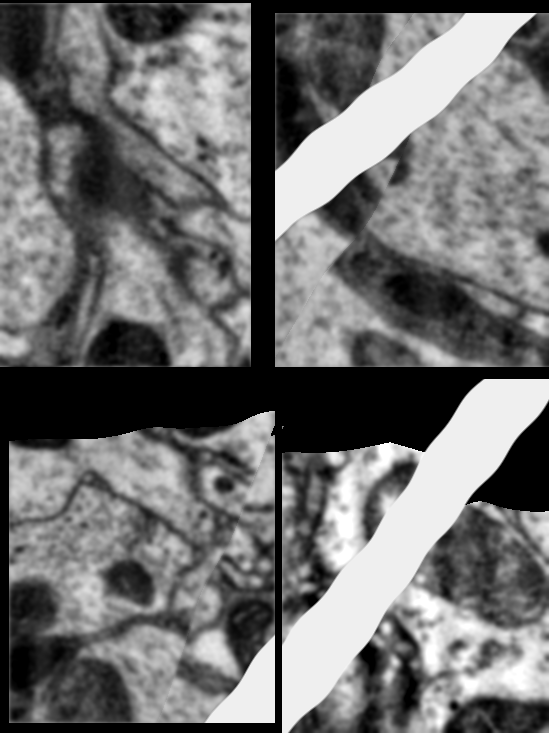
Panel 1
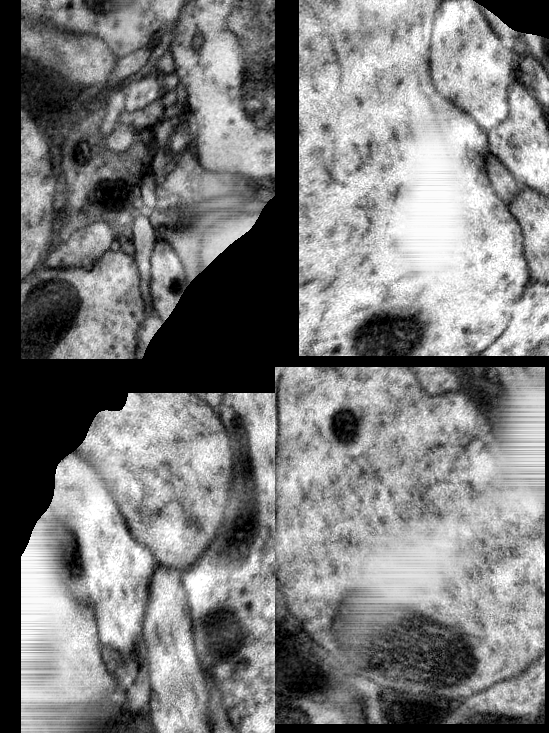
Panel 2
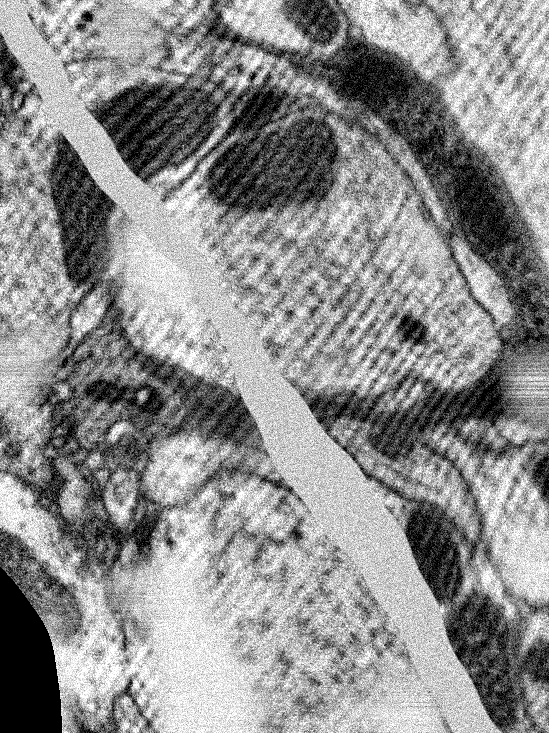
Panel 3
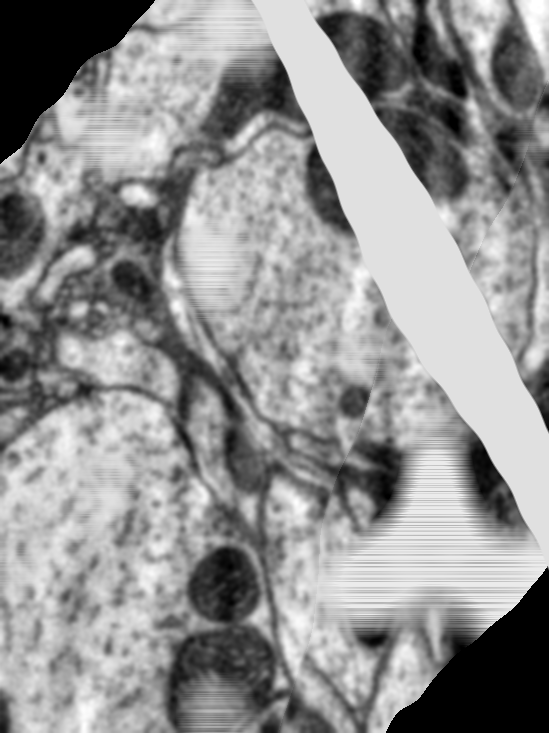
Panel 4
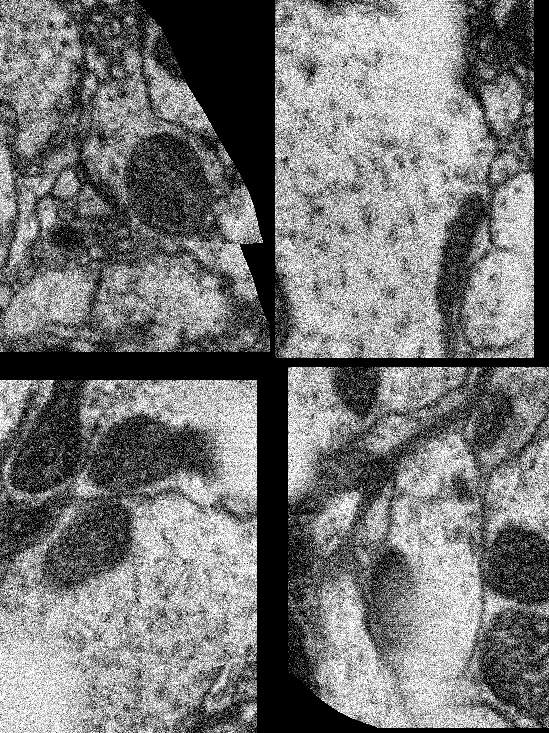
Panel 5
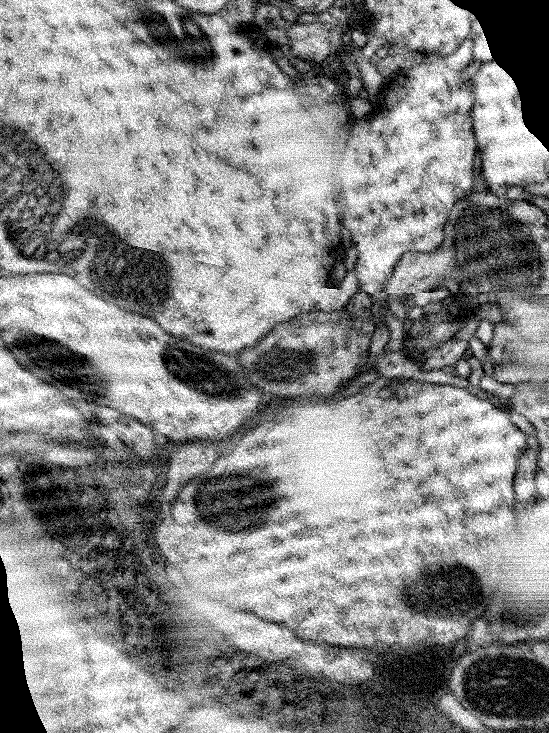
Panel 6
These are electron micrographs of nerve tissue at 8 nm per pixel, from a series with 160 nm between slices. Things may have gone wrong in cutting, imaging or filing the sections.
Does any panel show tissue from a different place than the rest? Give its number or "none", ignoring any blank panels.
none

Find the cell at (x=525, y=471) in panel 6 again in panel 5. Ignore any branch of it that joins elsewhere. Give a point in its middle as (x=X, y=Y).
(x=243, y=509)

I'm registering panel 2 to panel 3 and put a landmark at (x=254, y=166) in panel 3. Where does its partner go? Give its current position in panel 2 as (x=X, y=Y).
(x=424, y=665)

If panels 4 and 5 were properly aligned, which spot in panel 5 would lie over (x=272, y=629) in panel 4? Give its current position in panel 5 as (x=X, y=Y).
(x=484, y=618)

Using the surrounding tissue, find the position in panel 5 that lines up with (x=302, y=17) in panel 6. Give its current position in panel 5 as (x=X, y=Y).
(x=524, y=110)

